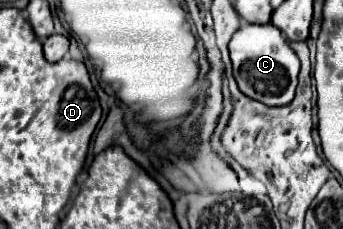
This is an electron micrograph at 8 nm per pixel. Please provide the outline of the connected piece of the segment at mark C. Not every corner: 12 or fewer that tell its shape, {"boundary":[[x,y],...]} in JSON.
{"boundary":[[242,23],[230,39],[238,87],[294,99],[300,61],[280,29]]}

